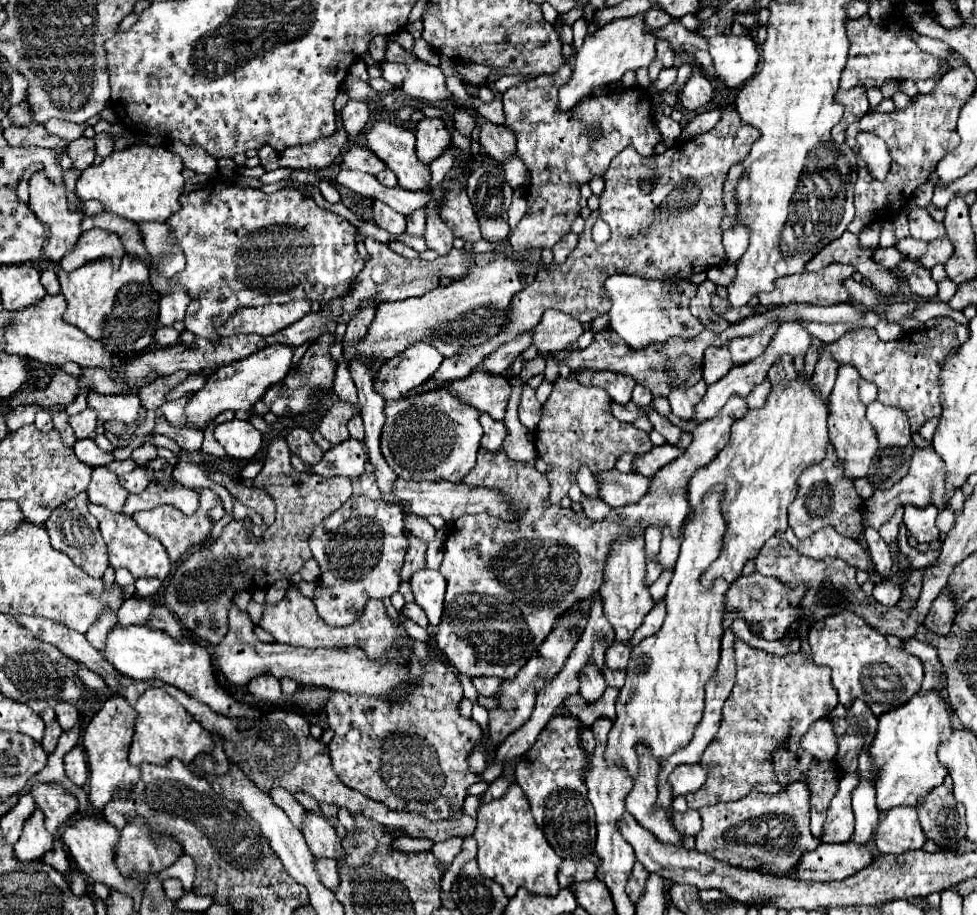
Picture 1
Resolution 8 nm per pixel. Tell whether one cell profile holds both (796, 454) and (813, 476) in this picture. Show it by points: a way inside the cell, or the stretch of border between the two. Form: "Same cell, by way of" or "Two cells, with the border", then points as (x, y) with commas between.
Two cells, with the border (788, 527), (788, 509), (795, 501), (797, 495), (798, 479), (809, 466), (821, 463), (821, 460), (825, 457), (827, 444), (830, 441)

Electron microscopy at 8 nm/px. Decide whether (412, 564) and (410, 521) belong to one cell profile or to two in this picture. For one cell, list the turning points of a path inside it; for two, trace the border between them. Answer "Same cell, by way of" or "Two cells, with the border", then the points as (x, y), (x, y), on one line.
Two cells, with the border (406, 531), (411, 531), (415, 536), (417, 536), (418, 539), (421, 539), (423, 542), (427, 543)

